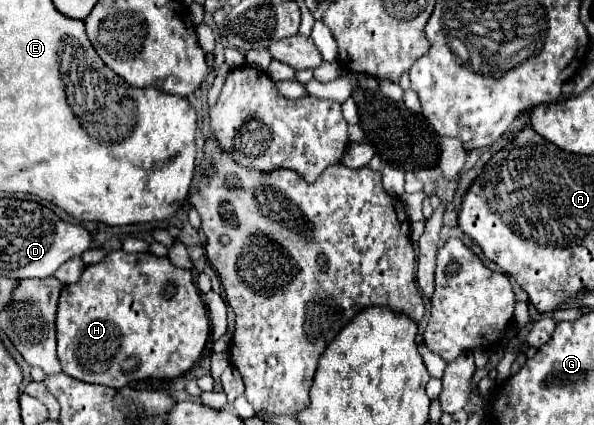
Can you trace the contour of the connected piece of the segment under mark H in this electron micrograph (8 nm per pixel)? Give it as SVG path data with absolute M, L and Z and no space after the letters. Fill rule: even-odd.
M114 250L100 264L86 266L74 286L60 292L56 310L56 342L62 372L90 384L122 388L144 378L178 378L200 358L210 334L210 320L188 268L174 266L168 258L152 254L126 260L126 252Z

